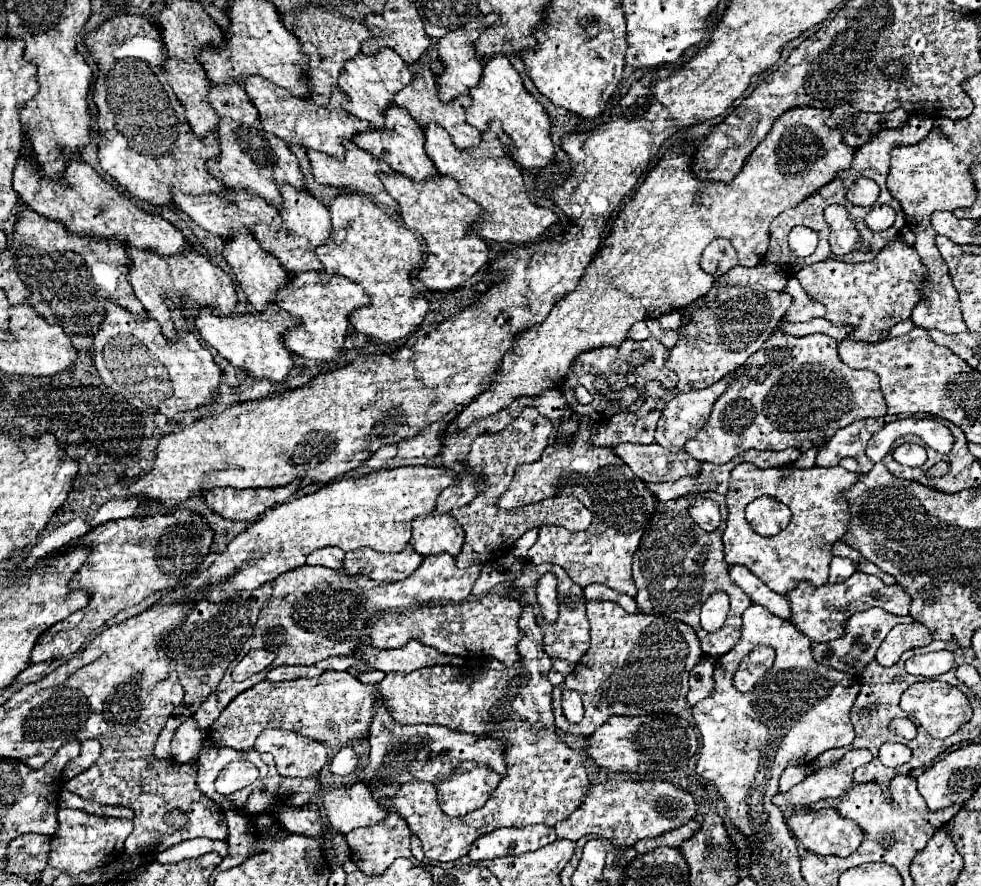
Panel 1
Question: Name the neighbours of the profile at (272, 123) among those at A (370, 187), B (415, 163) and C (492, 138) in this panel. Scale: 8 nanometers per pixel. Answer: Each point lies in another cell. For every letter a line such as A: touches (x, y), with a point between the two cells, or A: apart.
A: touches (329, 153)
B: touches (360, 132)
C: apart

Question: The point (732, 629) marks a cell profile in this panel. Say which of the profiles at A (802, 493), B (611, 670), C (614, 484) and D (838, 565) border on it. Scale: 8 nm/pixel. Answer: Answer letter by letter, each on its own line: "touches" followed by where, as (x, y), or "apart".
A: touches (725, 518)
B: touches (693, 631)
C: touches (632, 565)
D: apart

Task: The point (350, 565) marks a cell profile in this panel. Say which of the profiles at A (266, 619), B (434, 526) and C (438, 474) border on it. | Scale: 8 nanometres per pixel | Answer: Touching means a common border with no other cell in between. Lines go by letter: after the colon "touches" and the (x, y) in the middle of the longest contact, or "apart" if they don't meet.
A: touches (378, 581)
B: touches (415, 550)
C: touches (375, 549)

